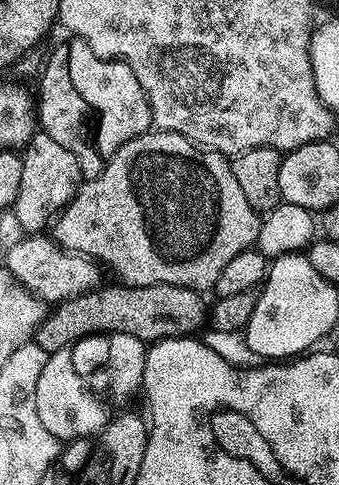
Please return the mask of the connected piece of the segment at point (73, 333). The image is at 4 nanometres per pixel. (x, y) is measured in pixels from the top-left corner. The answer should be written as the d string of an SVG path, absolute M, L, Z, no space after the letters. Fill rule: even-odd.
M166 283L143 285L142 287L116 286L102 285L94 291L89 291L86 295L65 299L62 303L56 304L46 314L44 321L41 322L41 326L36 331L35 342L50 353L71 348L73 344L79 342L81 338L87 338L88 335L130 334L146 345L152 345L164 338L184 339L196 336L206 326L207 303L205 307L204 301L201 300L203 298L202 292ZM144 299L189 299L189 307L193 312L190 315L185 311L177 311L174 315L169 311L163 312L161 315L163 322L169 323L174 319L173 327L169 327L165 331L163 324L152 323L148 313L141 308L141 302Z

